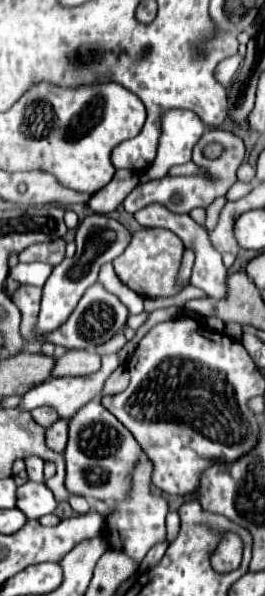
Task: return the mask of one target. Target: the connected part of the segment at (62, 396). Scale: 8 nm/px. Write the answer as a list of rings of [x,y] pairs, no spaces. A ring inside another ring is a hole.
[[[103,355],[101,359],[101,369],[97,373],[91,373],[89,377],[51,377],[49,381],[41,383],[39,387],[33,387],[29,393],[25,393],[21,397],[21,403],[19,403],[19,411],[33,411],[37,407],[51,407],[59,413],[61,419],[71,419],[85,403],[89,403],[91,399],[99,397],[101,389],[103,389],[103,383],[105,379],[121,365],[121,359],[119,355]]]

